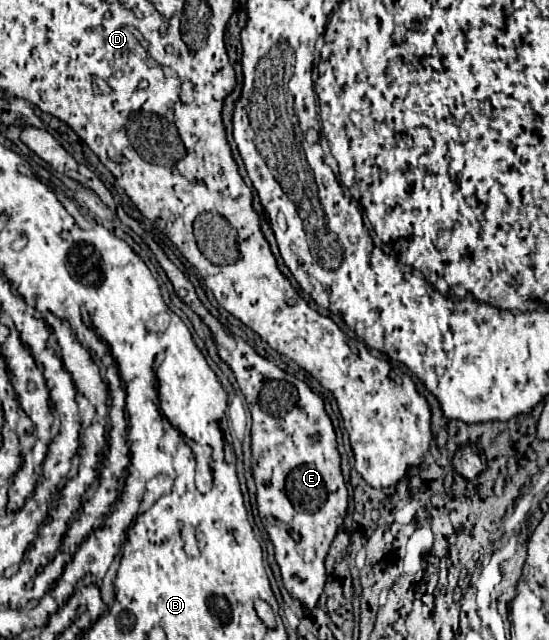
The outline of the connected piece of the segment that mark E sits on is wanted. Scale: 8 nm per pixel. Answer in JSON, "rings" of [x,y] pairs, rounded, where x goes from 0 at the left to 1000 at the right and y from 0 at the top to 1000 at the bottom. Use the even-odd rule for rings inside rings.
{"rings":[[[46,198],[38,208],[38,220],[78,252],[86,252],[100,267],[118,270],[122,277],[144,283],[148,289],[162,289],[184,314],[211,333],[220,347],[260,373],[282,398],[293,420],[301,423],[301,430],[308,433],[308,439],[315,442],[315,452],[326,461],[326,467],[341,473],[366,495],[366,502],[384,514],[388,533],[395,539],[395,552],[424,580],[461,652],[457,736],[468,764],[464,767],[468,798],[475,802],[479,823],[501,855],[501,877],[508,880],[515,914],[534,936],[548,939],[556,952],[570,952],[592,914],[592,886],[588,886],[592,867],[632,802],[632,761],[617,730],[610,673],[599,648],[592,645],[588,623],[574,617],[548,592],[512,580],[494,564],[461,552],[461,545],[443,530],[424,527],[370,480],[348,439],[304,405],[299,392],[255,350],[211,317],[200,298],[188,292],[180,277],[158,261],[144,258],[86,205],[67,198]],[[523,742],[526,742],[526,764],[523,764]]]}

